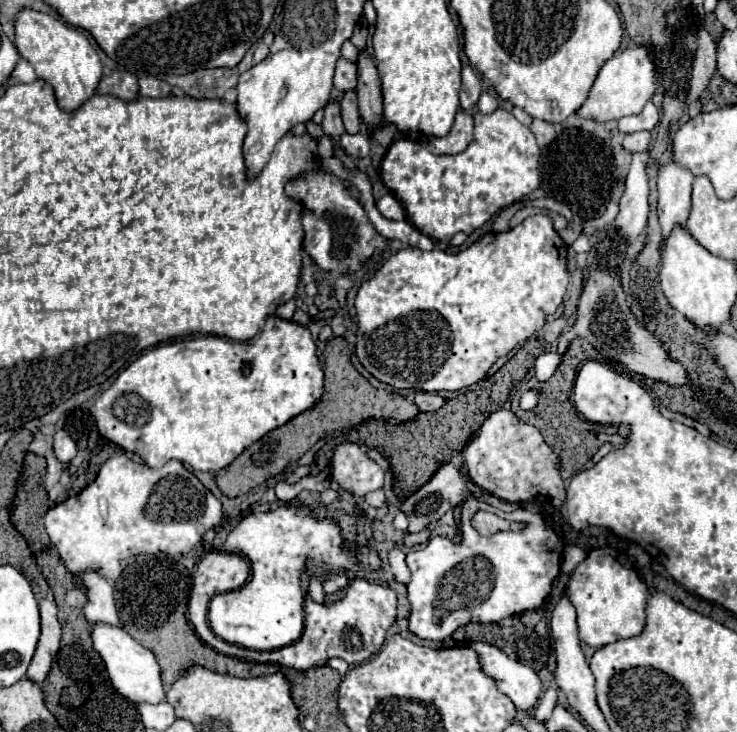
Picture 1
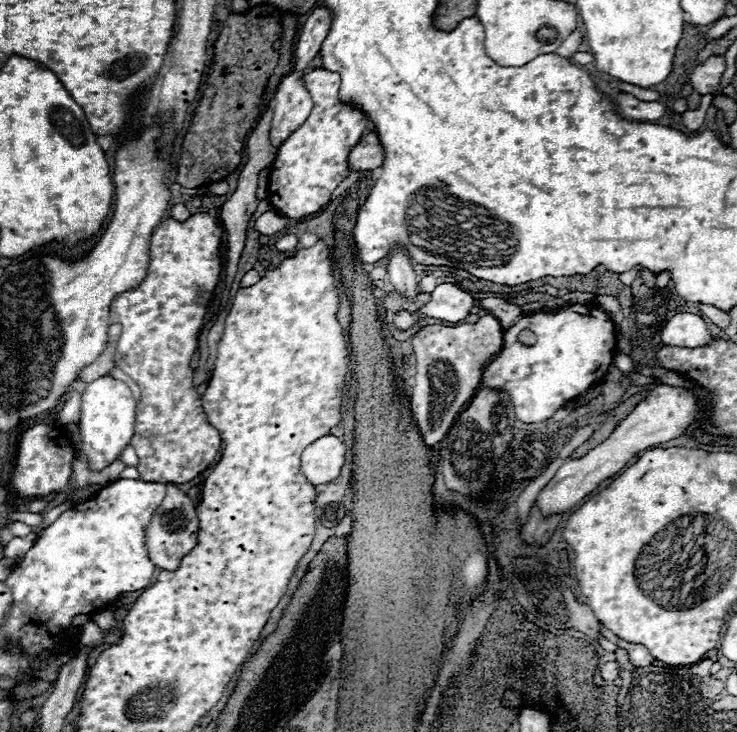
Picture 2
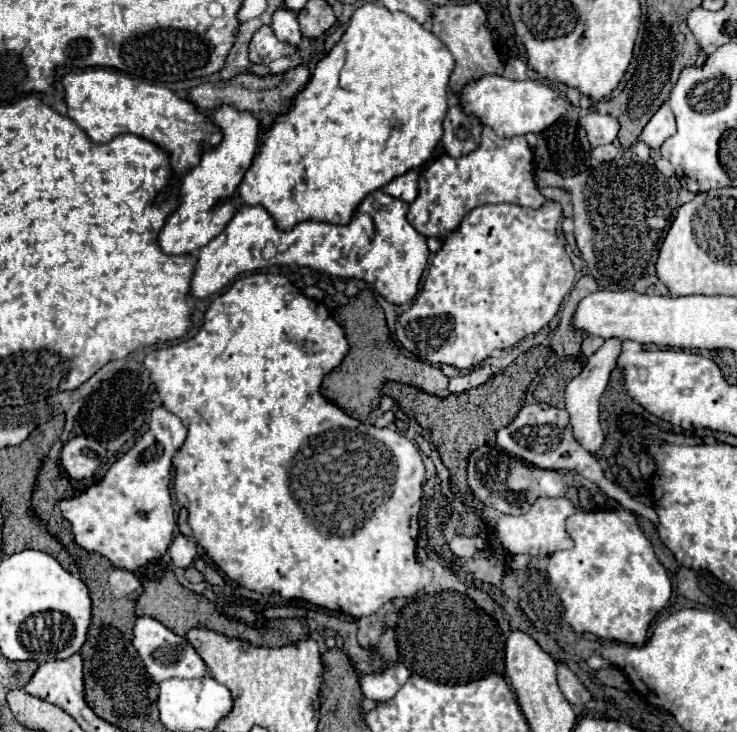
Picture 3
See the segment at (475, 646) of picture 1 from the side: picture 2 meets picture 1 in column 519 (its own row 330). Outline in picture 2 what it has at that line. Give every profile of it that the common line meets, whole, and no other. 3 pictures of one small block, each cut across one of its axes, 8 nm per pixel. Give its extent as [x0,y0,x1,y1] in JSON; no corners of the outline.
[662,312,710,348]

